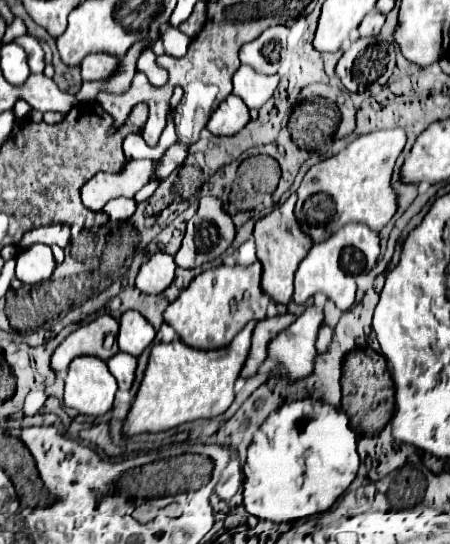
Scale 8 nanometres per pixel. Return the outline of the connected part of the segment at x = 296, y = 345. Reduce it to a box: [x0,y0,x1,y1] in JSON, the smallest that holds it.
[268,305,324,379]

